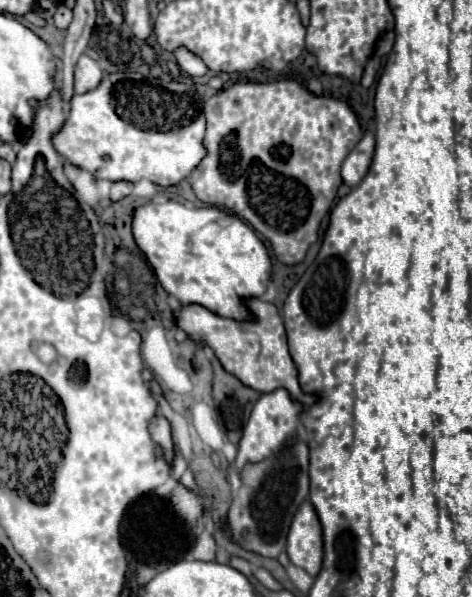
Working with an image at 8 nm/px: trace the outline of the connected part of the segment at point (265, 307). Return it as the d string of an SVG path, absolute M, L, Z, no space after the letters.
M260 298L248 300L246 304L254 314L254 320L248 320L248 322L222 318L198 304L188 304L180 312L174 312L174 316L176 316L178 328L182 328L192 340L206 342L216 352L224 370L234 374L244 386L250 386L258 392L272 392L276 388L286 388L304 406L312 406L314 402L318 402L316 394L304 394L298 386L296 366L288 352L284 322L276 306Z

